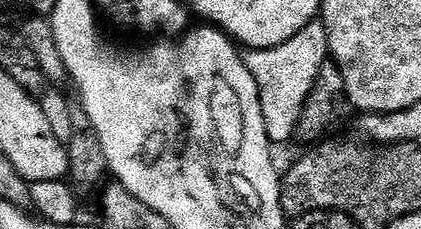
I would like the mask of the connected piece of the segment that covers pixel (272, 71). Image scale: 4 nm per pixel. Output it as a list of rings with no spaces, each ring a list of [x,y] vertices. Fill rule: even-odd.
[[[322,19],[306,24],[289,42],[272,48],[252,48],[243,56],[249,74],[257,82],[261,114],[265,118],[265,130],[272,145],[287,144],[296,139],[295,131],[301,118],[301,110],[313,90],[313,82],[321,74],[321,66],[328,63],[327,35]]]

